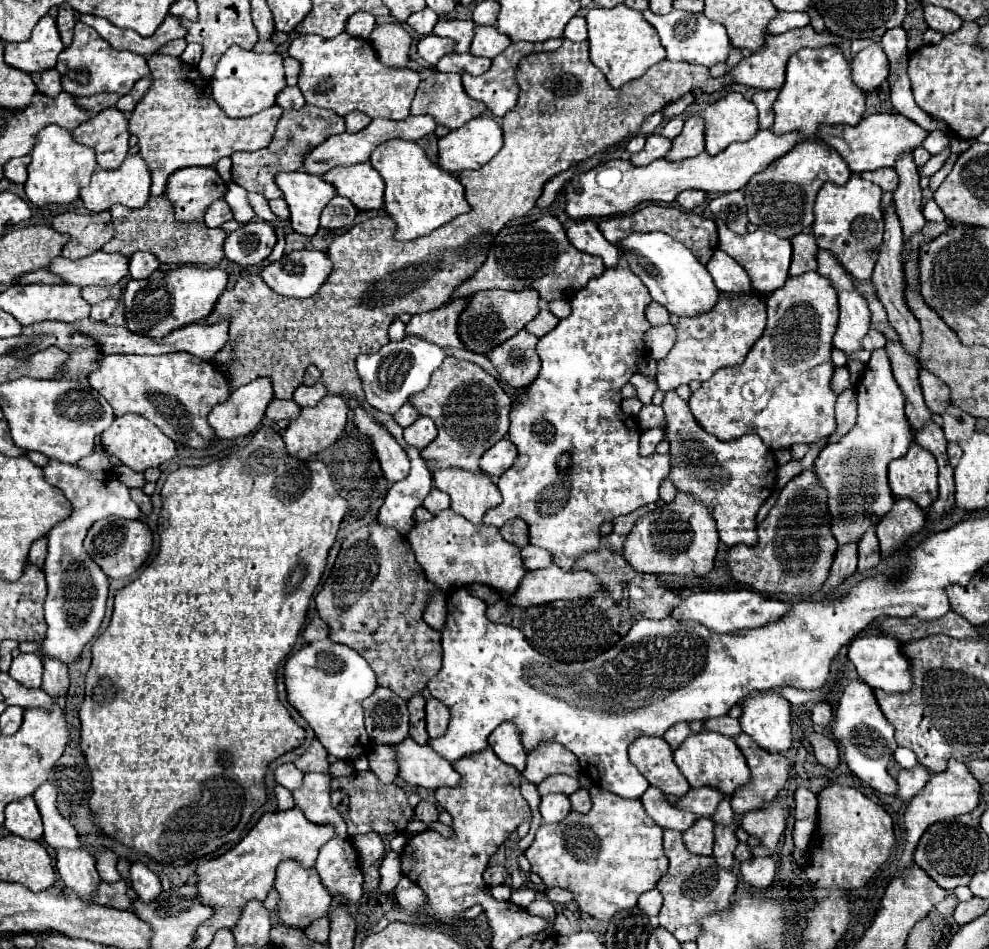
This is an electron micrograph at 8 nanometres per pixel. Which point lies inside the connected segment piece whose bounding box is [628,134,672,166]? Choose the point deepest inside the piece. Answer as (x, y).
(656, 147)

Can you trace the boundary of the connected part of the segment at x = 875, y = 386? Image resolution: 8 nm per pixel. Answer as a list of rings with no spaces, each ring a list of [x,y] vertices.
[[[874,350],[856,386],[856,426],[838,442],[828,444],[814,462],[814,474],[828,492],[828,514],[838,546],[860,542],[868,528],[876,526],[896,502],[888,486],[888,464],[908,452],[914,436],[904,414],[904,394],[896,384],[886,350]]]

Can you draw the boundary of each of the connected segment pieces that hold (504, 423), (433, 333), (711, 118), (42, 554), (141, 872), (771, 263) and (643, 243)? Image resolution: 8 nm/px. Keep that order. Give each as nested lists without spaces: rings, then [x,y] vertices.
[[[446,358],[432,374],[426,390],[410,396],[420,416],[434,420],[438,436],[420,452],[426,462],[436,462],[438,468],[460,468],[472,474],[484,474],[478,466],[480,456],[508,434],[508,414],[512,398],[500,388],[498,380],[478,364]]]
[[[458,298],[458,302],[448,302],[442,308],[416,314],[406,324],[406,334],[418,334],[420,338],[426,338],[428,342],[436,342],[442,348],[454,346],[462,348],[462,340],[458,338],[458,316],[466,308],[468,300]]]
[[[726,94],[718,102],[700,112],[704,120],[706,152],[716,156],[732,142],[750,140],[758,132],[756,106],[742,94]]]
[[[40,538],[40,540],[36,540],[36,542],[32,544],[32,548],[30,548],[28,562],[30,562],[30,564],[34,564],[34,566],[38,566],[40,570],[42,570],[44,560],[46,560],[46,546],[48,546],[46,538]]]
[[[136,862],[132,864],[132,870],[130,870],[130,880],[132,880],[132,888],[136,890],[138,894],[138,900],[142,902],[152,902],[160,892],[162,892],[162,886],[160,886],[160,878],[150,870],[146,868],[144,864]]]
[[[716,220],[718,224],[718,236],[720,236],[720,248],[732,256],[738,264],[742,264],[742,268],[748,272],[752,286],[756,292],[760,294],[770,294],[778,288],[784,286],[784,282],[788,280],[788,266],[790,266],[790,256],[792,256],[792,246],[790,240],[780,238],[772,232],[764,232],[764,230],[756,230],[756,232],[748,232],[748,234],[734,234],[728,230],[728,226],[722,220]]]
[[[664,232],[630,234],[626,240],[622,240],[620,252],[628,260],[632,272],[648,286],[654,302],[662,304],[670,314],[694,318],[712,310],[720,298],[720,290],[716,288],[706,266],[700,264],[682,242]]]

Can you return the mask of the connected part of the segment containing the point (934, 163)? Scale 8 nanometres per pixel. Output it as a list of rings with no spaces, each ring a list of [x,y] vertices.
[[[946,148],[946,152],[942,152],[940,156],[932,156],[932,158],[924,164],[924,168],[920,168],[920,176],[932,176],[932,174],[936,174],[938,168],[942,166],[942,162],[948,158],[948,154],[950,154],[950,148]]]

